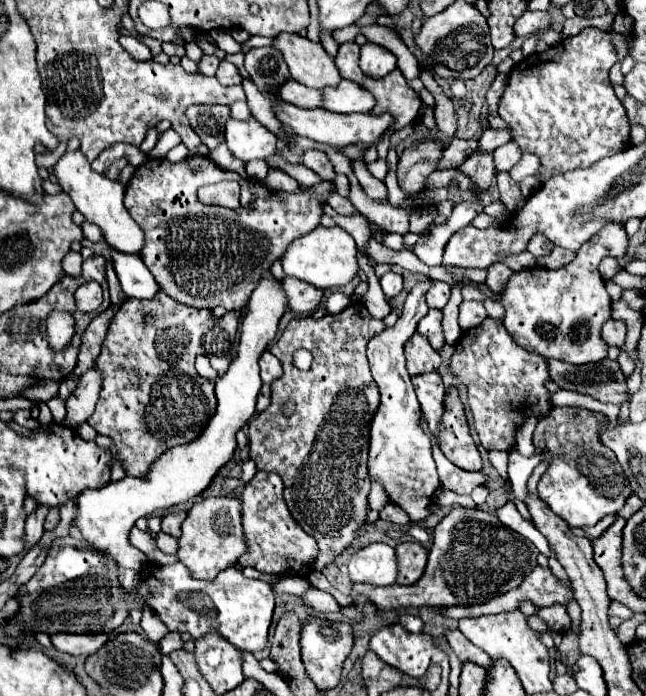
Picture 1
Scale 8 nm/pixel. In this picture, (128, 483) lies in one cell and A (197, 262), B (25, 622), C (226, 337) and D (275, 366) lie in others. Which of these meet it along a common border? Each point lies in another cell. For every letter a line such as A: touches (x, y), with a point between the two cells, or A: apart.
A: touches (255, 288)
B: touches (101, 551)
C: touches (186, 442)
D: touches (259, 367)

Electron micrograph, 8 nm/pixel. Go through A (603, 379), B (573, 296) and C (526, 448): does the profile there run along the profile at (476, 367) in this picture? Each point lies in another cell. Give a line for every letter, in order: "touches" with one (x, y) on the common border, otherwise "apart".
A: touches (547, 369)
B: touches (518, 344)
C: touches (516, 433)

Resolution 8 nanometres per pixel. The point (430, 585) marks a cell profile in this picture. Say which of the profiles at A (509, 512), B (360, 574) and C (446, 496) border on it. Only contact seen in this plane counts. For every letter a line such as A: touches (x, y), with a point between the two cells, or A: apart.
A: touches (516, 532)
B: touches (374, 585)
C: touches (465, 506)

